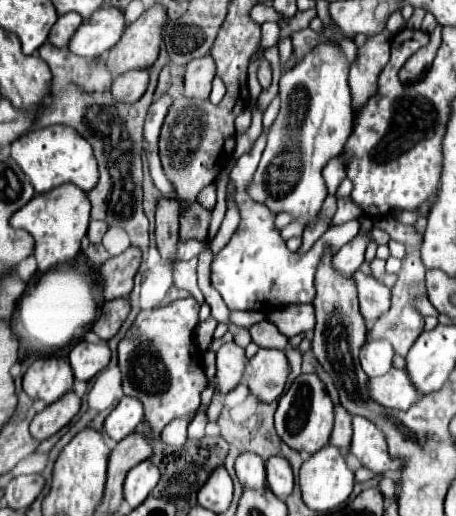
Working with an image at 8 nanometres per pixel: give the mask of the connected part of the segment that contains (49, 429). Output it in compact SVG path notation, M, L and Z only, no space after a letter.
M67 391L65 397L57 399L57 403L47 405L41 413L31 421L31 435L37 441L43 441L63 429L81 409L81 397L75 391Z

